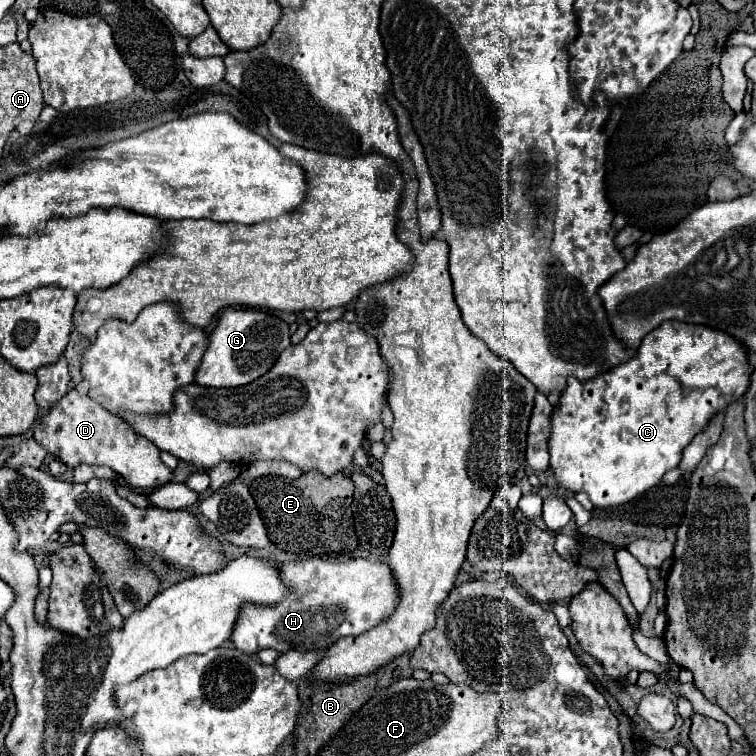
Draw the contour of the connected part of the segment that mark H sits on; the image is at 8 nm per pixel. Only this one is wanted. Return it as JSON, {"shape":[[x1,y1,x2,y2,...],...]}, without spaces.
{"shape":[[317,558,305,560,305,562,283,562,281,576,287,584,291,584,295,588,293,594,287,596,275,608,247,604,241,610,241,616,235,624,233,638,231,638,231,642,237,646,237,650,243,650,245,654,255,654,261,648,273,648,277,652,323,650,323,648,329,648,333,642,337,642,343,636,357,636,357,634,367,632,369,628,377,626,393,612,393,606,399,600,395,580,385,562,369,562,365,558,351,558,347,562,325,562,325,560,317,560]]}

